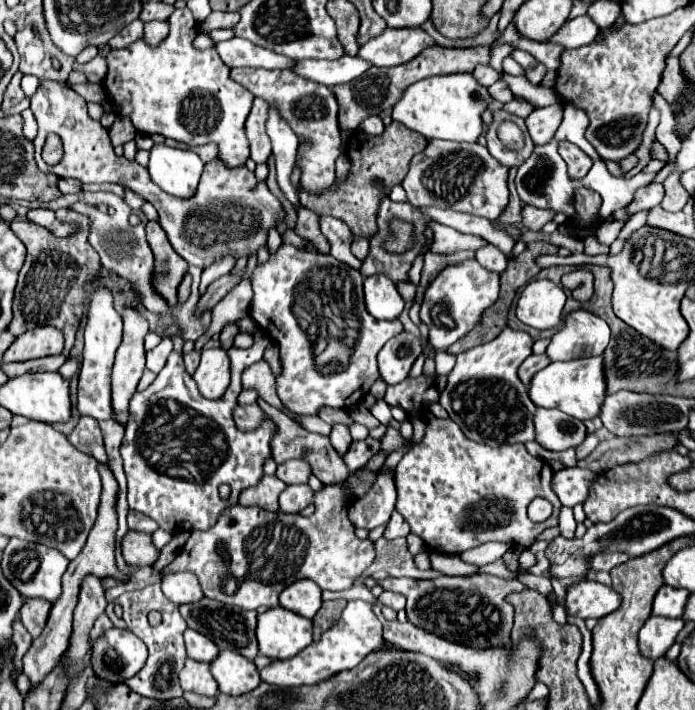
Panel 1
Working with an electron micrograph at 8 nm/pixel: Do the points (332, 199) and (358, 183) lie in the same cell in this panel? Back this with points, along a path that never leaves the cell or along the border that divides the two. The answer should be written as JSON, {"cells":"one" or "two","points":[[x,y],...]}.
{"cells":"one","points":[[350,199]]}

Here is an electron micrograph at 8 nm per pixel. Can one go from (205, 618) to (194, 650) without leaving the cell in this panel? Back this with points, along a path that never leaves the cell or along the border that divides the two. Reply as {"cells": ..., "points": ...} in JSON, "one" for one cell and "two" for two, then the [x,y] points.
{"cells":"two","points":[[188,628],[192,628],[203,634],[203,636],[210,638],[222,651]]}

